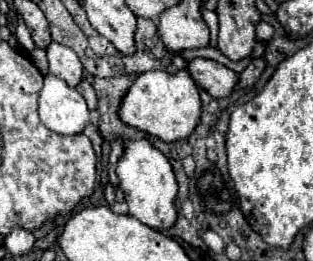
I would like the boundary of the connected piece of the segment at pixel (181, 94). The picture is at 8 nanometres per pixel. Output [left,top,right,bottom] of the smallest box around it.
[118,70,202,142]

